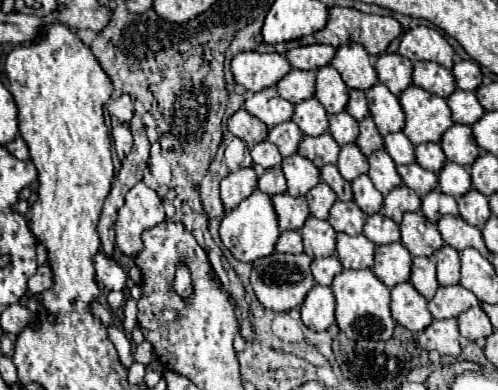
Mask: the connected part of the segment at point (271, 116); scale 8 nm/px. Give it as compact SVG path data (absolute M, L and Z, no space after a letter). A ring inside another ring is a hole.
M264 88L244 102L244 108L268 128L292 118L292 104L278 96L274 88Z

